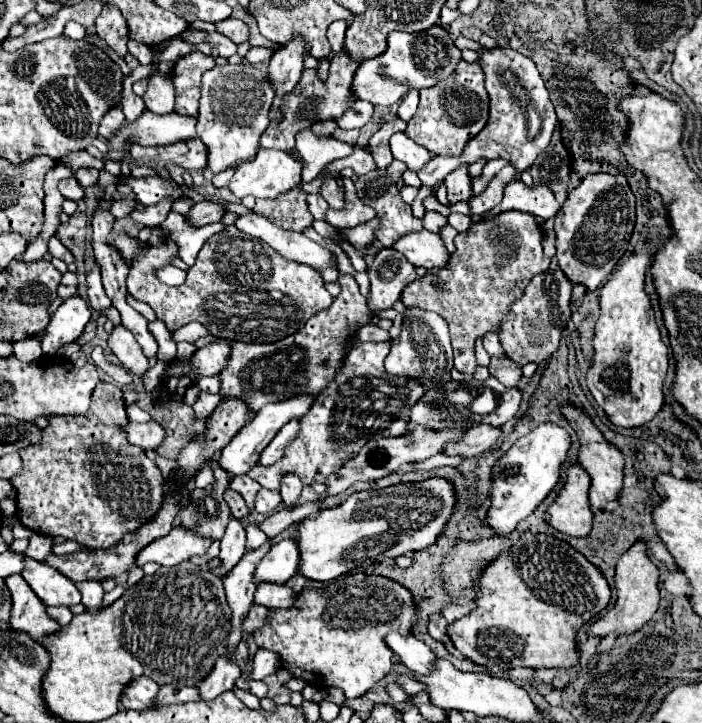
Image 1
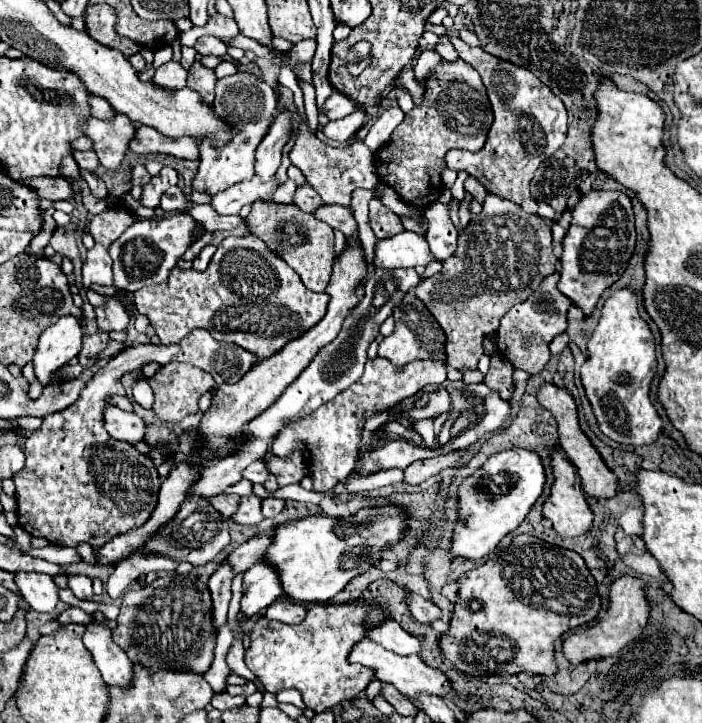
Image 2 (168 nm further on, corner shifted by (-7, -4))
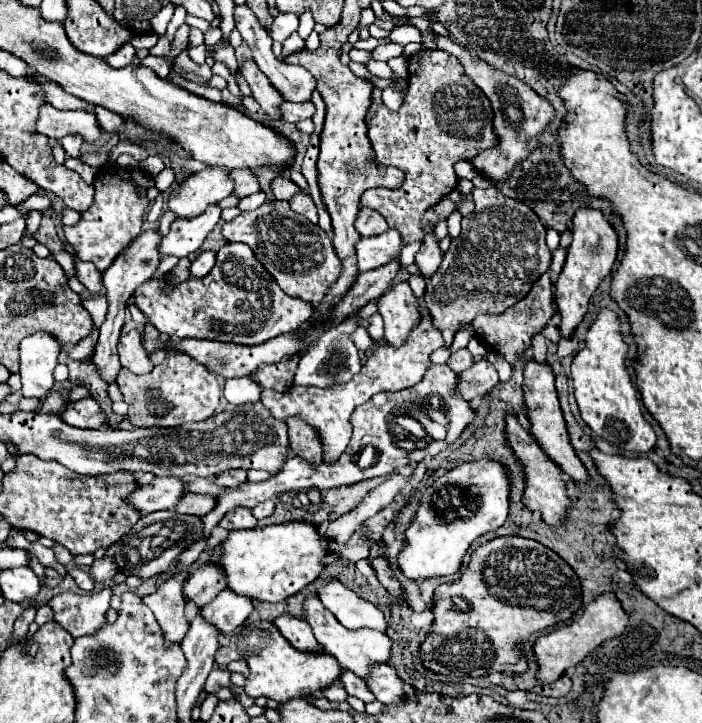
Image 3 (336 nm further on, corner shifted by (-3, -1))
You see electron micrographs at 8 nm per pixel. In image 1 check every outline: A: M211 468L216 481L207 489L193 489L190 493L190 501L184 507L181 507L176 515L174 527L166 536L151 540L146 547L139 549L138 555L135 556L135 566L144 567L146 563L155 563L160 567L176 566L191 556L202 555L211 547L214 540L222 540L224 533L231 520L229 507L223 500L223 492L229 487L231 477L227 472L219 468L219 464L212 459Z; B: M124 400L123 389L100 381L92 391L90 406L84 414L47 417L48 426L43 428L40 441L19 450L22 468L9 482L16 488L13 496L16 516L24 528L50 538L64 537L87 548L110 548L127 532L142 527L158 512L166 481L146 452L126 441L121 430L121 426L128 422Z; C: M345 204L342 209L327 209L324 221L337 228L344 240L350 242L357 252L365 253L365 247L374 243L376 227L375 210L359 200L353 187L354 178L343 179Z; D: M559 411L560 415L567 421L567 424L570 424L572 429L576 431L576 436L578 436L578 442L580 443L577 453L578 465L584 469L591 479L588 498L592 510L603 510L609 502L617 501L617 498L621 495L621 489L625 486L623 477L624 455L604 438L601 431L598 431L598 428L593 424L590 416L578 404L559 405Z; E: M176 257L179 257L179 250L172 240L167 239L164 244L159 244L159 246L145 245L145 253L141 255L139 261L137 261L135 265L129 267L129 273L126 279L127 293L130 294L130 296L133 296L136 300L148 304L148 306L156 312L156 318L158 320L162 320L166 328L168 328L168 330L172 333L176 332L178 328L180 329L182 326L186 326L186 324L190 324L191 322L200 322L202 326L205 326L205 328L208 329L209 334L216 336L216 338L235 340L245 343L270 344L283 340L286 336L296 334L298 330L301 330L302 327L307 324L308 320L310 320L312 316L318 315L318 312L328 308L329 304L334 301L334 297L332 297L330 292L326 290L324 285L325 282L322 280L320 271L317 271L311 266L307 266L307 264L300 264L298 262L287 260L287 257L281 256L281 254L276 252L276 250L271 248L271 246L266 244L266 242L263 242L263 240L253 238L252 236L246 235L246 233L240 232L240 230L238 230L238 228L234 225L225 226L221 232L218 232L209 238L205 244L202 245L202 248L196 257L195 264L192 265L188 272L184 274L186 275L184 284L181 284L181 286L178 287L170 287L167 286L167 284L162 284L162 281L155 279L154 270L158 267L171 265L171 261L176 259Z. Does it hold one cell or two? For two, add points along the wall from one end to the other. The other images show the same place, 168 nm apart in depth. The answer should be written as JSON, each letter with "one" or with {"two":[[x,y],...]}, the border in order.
{"A":{"two":[[174,526],[184,527],[194,534],[207,538],[211,542]]},"B":"one","C":{"two":[[374,219],[372,218],[348,229],[340,228],[338,230]]},"D":"one","E":"one"}

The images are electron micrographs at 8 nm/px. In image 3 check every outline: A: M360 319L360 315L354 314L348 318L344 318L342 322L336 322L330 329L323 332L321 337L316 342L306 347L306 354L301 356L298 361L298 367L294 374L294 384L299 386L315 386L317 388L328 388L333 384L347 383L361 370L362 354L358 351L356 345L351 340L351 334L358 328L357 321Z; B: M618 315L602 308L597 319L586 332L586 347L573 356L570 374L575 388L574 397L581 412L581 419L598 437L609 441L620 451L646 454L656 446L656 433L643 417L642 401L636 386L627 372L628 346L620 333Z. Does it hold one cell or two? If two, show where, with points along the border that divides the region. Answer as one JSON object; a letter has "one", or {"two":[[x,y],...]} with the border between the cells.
{"A":"one","B":"one"}

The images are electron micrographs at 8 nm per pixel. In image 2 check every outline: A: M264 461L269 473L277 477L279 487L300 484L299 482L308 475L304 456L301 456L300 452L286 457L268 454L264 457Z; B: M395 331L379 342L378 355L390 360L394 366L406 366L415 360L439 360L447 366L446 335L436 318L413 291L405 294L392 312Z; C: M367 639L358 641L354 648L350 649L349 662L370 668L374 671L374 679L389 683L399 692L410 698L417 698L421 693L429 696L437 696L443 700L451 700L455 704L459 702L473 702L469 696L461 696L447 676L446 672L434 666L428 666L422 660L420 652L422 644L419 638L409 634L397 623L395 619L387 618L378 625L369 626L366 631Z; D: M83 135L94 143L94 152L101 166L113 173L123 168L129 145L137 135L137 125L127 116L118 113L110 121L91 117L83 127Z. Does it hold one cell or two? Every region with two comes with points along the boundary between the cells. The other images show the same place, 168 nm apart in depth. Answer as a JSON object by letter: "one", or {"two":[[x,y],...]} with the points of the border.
{"A":"one","B":"one","C":{"two":[[367,637],[384,648],[401,655],[419,655]]},"D":"one"}

